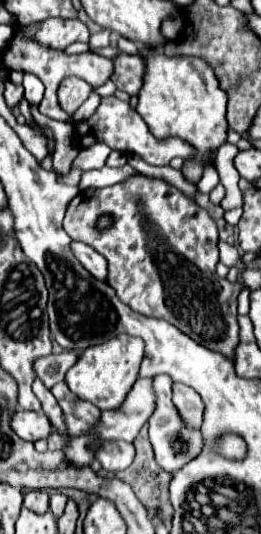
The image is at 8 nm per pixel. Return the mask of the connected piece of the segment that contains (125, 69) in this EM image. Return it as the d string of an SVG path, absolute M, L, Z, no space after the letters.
M119 52L113 58L111 82L127 94L139 94L139 90L143 86L143 72L145 72L145 64L139 54L129 56L129 54Z

